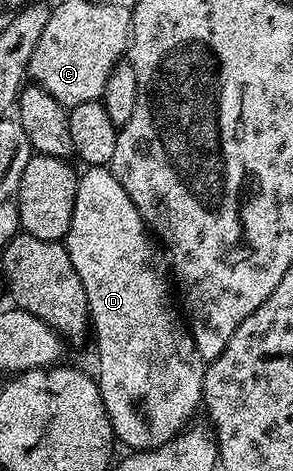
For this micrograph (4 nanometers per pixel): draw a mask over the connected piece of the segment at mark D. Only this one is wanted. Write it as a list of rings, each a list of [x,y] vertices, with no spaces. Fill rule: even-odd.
[[[108,166],[89,167],[80,172],[75,209],[63,242],[75,273],[79,273],[79,281],[83,281],[83,293],[87,293],[91,331],[94,336],[97,334],[95,378],[116,442],[126,443],[133,451],[153,450],[171,442],[186,429],[197,407],[199,411],[202,406],[206,364],[195,349],[193,336],[175,302],[170,268],[141,220],[139,209],[127,197],[127,189],[119,185]]]

